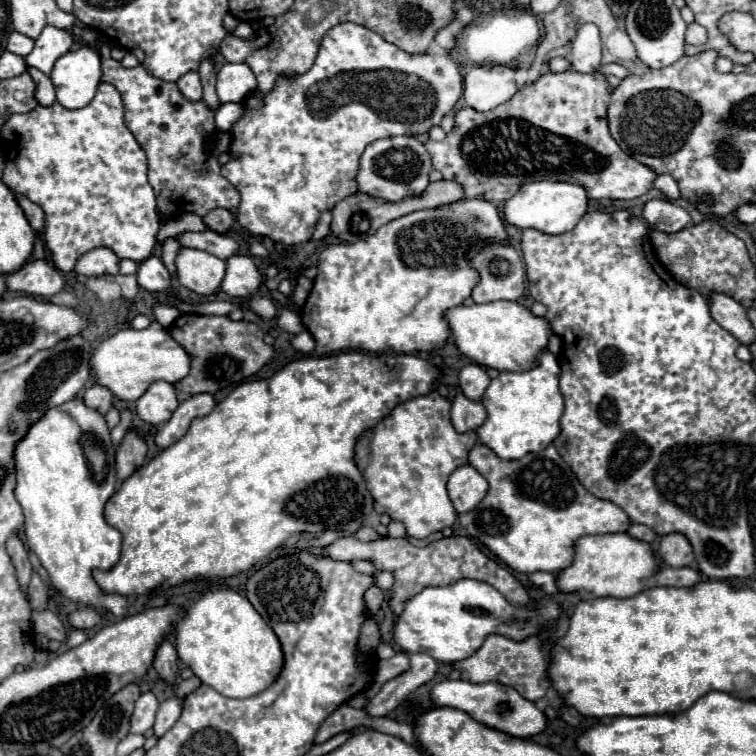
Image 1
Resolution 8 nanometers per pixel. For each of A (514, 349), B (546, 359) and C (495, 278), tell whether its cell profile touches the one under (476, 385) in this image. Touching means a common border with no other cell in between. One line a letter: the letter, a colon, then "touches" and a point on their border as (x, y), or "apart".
A: touches (479, 364)
B: touches (485, 390)
C: apart

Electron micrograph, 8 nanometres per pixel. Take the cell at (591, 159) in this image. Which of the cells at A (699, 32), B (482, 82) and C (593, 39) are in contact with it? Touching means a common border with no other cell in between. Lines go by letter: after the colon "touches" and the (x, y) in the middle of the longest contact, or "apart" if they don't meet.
A: apart
B: touches (491, 108)
C: touches (583, 72)

